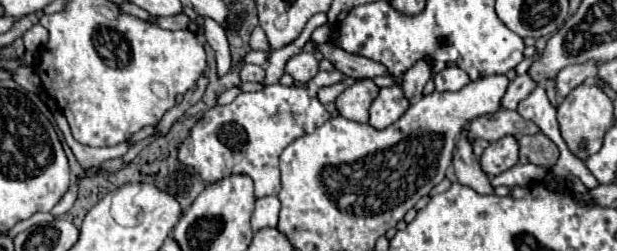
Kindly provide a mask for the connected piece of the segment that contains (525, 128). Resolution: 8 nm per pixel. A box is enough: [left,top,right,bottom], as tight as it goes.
[468,108,538,142]

